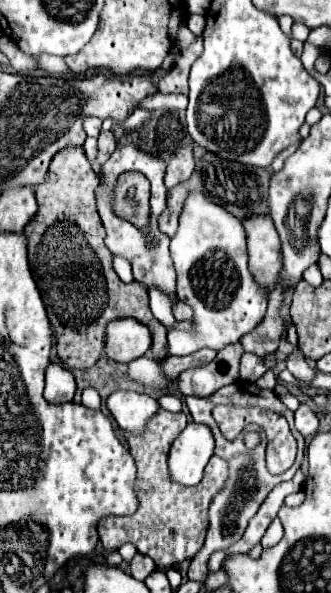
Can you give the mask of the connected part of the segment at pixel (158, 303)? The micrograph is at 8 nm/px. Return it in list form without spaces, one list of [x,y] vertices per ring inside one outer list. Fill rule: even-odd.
[[[156,290],[150,292],[150,308],[152,308],[152,314],[168,328],[172,330],[174,324],[176,324],[176,318],[172,314],[172,304],[168,302],[168,298]]]

